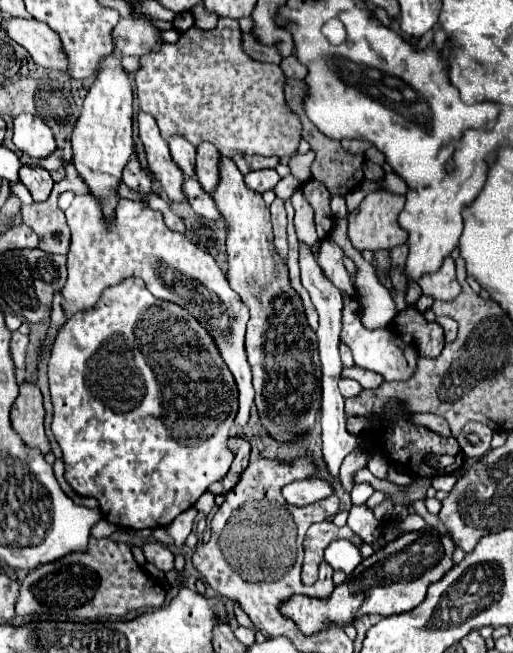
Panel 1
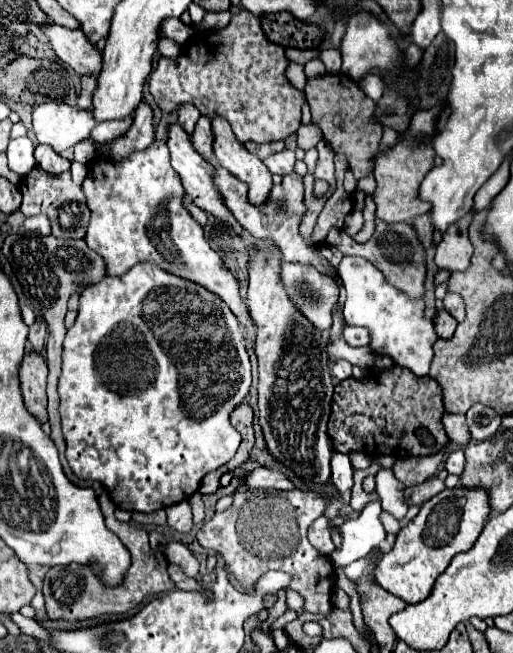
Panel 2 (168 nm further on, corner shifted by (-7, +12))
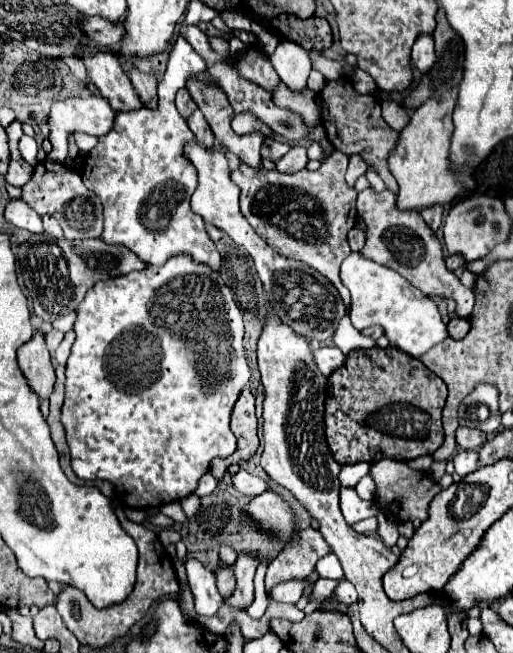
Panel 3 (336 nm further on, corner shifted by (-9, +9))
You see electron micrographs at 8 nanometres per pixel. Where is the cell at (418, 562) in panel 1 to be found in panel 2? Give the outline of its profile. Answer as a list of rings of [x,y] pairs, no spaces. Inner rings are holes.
[[[465,488],[443,490],[425,502],[421,512],[399,530],[393,548],[383,554],[375,566],[375,582],[407,604],[423,602],[431,594],[437,576],[451,564],[453,556],[467,552],[475,544],[487,516],[489,502],[485,492],[465,492]]]

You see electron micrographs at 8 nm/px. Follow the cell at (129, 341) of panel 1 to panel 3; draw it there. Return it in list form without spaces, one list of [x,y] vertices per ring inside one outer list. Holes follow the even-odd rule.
[[[189,253],[171,255],[163,265],[147,265],[143,271],[131,271],[127,275],[97,283],[85,295],[85,299],[77,307],[75,321],[77,339],[71,349],[71,357],[67,361],[67,383],[65,383],[65,403],[61,411],[61,423],[65,427],[67,445],[71,451],[71,467],[77,477],[93,481],[107,479],[115,485],[115,493],[119,503],[133,509],[151,509],[161,507],[165,503],[181,501],[193,493],[197,481],[209,471],[209,463],[215,457],[227,457],[235,451],[235,435],[229,429],[229,417],[233,405],[239,397],[239,391],[247,387],[251,369],[243,355],[243,315],[233,299],[231,289],[223,283],[219,271],[211,269],[205,263],[197,263]]]

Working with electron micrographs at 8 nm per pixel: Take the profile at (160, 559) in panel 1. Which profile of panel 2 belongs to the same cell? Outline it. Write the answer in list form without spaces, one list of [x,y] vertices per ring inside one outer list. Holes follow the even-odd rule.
[[[169,542],[167,548],[165,548],[165,556],[167,556],[169,562],[177,564],[187,576],[197,576],[199,574],[199,562],[197,562],[197,558],[181,542]]]

